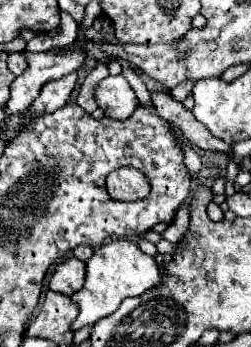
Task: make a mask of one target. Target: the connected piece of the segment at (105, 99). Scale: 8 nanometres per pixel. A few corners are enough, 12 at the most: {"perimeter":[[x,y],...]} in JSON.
{"perimeter":[[121,74],[103,78],[93,96],[105,116],[127,120],[137,96]]}

